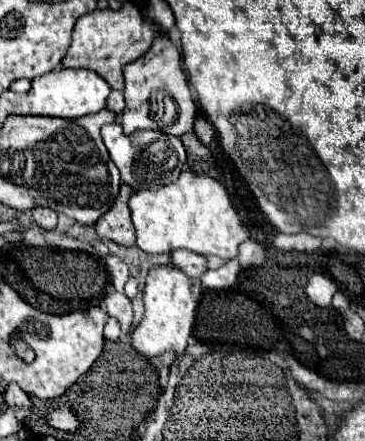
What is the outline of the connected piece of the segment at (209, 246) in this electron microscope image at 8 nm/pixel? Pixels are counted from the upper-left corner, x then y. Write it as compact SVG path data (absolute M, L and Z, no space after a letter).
M181 173L177 181L155 191L131 191L129 209L137 233L137 245L145 253L189 249L199 255L217 255L229 261L237 257L239 243L249 239L249 229L231 205L225 187L213 177Z

